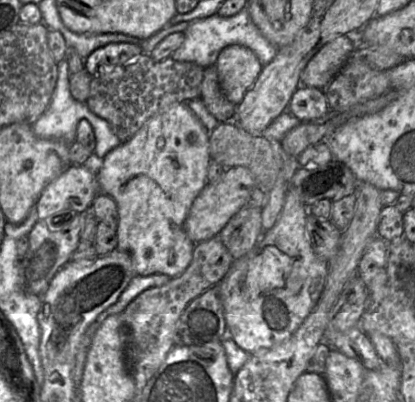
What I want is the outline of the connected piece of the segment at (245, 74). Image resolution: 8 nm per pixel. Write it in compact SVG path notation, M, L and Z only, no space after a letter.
M239 44L223 48L215 66L225 97L236 106L243 101L264 67L251 49Z

